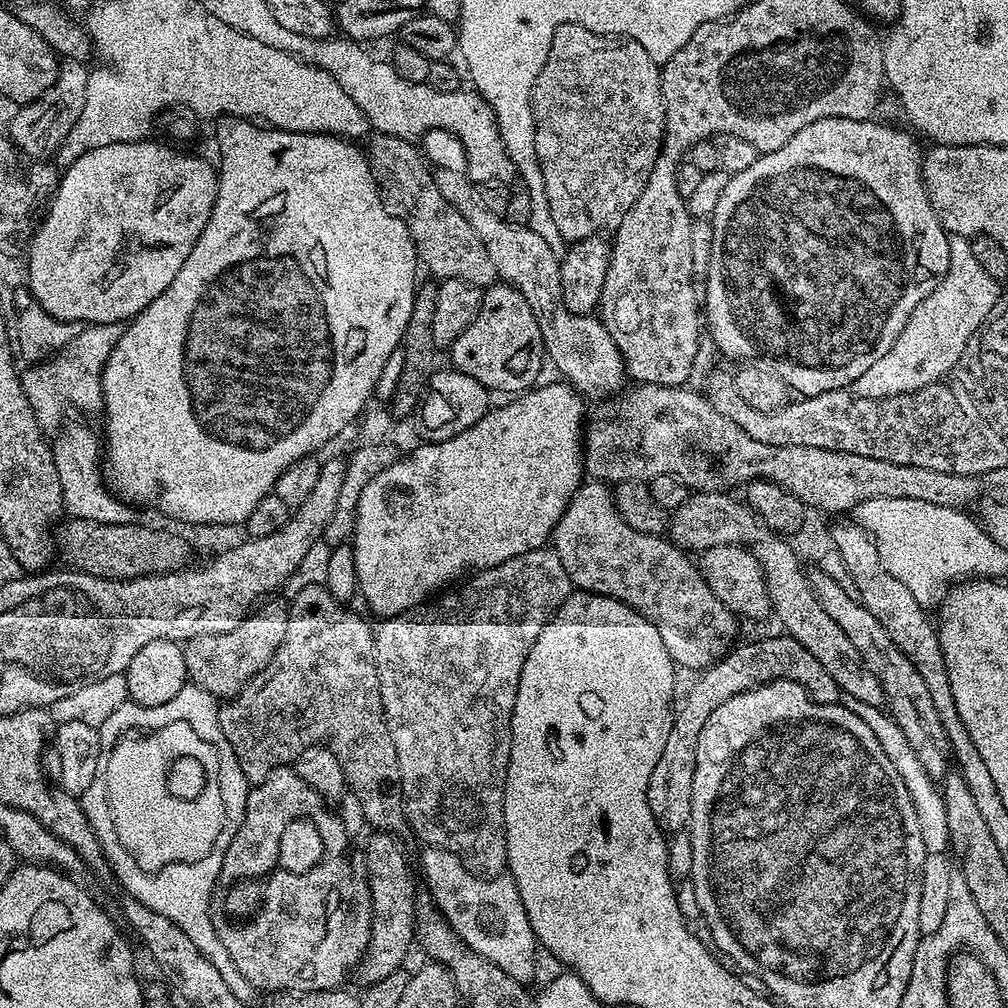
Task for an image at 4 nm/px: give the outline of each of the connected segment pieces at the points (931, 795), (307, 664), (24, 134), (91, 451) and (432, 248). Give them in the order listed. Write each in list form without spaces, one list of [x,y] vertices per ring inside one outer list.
[[[844,696],[842,703],[845,708],[858,714],[858,718],[862,718],[862,722],[866,722],[866,726],[870,726],[874,738],[878,738],[878,746],[882,746],[886,758],[894,765],[894,770],[898,770],[898,778],[902,778],[902,782],[906,782],[906,790],[910,794],[910,798],[914,802],[914,810],[918,814],[918,826],[922,830],[922,846],[925,853],[947,853],[949,851],[950,830],[946,827],[944,799],[940,796],[937,781],[926,774],[926,768],[922,766],[910,738],[906,738],[906,734],[902,734],[902,726],[898,726],[898,722],[893,716],[881,707],[866,706],[866,702],[860,702],[858,698]]]
[[[324,584],[308,585],[300,594],[292,598],[286,622],[286,638],[280,643],[267,666],[257,676],[248,680],[237,696],[225,699],[219,705],[218,726],[222,726],[222,734],[226,734],[226,742],[230,742],[230,750],[234,750],[234,758],[238,758],[238,766],[242,766],[244,777],[248,779],[249,785],[261,784],[266,774],[270,774],[270,770],[291,765],[307,747],[315,744],[324,745],[334,752],[335,758],[338,758],[338,763],[342,766],[347,780],[347,787],[356,795],[356,800],[360,803],[360,812],[373,824],[371,827],[381,832],[407,833],[409,831],[408,817],[404,815],[404,796],[400,792],[398,754],[394,754],[394,742],[390,742],[390,730],[384,721],[382,698],[378,690],[378,670],[374,662],[374,628],[371,623],[368,625],[362,617],[355,616],[350,608],[333,598]]]
[[[79,60],[61,63],[53,84],[36,100],[15,109],[16,113],[12,116],[12,125],[9,126],[7,135],[15,144],[17,152],[25,157],[32,156],[28,158],[48,158],[63,144],[74,122],[78,122],[78,114],[82,114],[82,105],[90,90],[89,69],[84,67]]]
[[[67,424],[56,434],[51,443],[52,456],[55,458],[55,469],[58,470],[58,480],[62,485],[64,512],[69,517],[90,522],[106,522],[107,524],[130,524],[137,519],[137,509],[129,501],[121,500],[106,485],[104,474],[98,466],[98,454],[102,452],[99,437],[88,434],[84,436],[86,428],[82,424]]]
[[[466,218],[460,220],[412,220],[410,238],[416,247],[419,263],[428,268],[436,268],[440,280],[461,280],[478,289],[485,289],[497,279],[494,262],[486,254],[486,246],[474,234]]]

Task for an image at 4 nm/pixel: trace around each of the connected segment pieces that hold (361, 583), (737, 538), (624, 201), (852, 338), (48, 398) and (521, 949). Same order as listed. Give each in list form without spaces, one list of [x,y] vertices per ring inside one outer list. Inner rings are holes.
[[[567,382],[559,383],[541,383],[539,386],[529,388],[526,392],[519,393],[515,398],[509,399],[512,400],[509,404],[504,404],[501,408],[493,407],[481,420],[474,422],[474,426],[467,428],[466,434],[458,434],[449,440],[419,443],[418,448],[411,449],[407,453],[408,462],[406,464],[398,459],[392,465],[386,466],[380,474],[375,474],[374,478],[371,478],[370,482],[366,484],[366,488],[360,494],[356,528],[352,532],[350,544],[351,546],[358,546],[358,550],[353,550],[353,552],[362,554],[362,564],[356,564],[356,586],[359,595],[364,595],[369,610],[376,615],[376,618],[397,616],[406,610],[417,608],[433,594],[439,593],[445,586],[451,585],[469,574],[493,568],[506,562],[507,559],[515,558],[522,551],[522,546],[527,546],[529,549],[545,547],[547,540],[544,539],[547,536],[549,539],[555,533],[556,524],[562,518],[566,506],[572,500],[573,494],[579,490],[586,476],[584,471],[584,442],[582,439],[582,433],[586,428],[586,408],[584,412],[584,404],[580,401],[583,400],[581,393],[577,392]],[[404,504],[420,504],[420,512],[412,512],[412,506],[404,506]],[[440,504],[456,504],[456,508],[448,508],[448,512],[456,512],[456,516],[444,516],[444,508],[440,508]]]
[[[699,489],[691,493],[668,520],[667,533],[676,547],[694,554],[716,546],[737,544],[748,546],[761,539],[762,525],[747,503],[738,501],[727,491]]]
[[[624,38],[624,48],[608,50],[608,52],[594,52],[592,60],[598,64],[580,64],[574,68],[574,76],[568,82],[550,82],[550,92],[566,92],[566,106],[532,106],[534,114],[534,146],[538,150],[538,162],[542,166],[542,178],[546,178],[546,207],[556,232],[562,239],[578,241],[590,239],[597,234],[604,234],[604,231],[614,230],[622,222],[626,210],[634,206],[638,194],[646,186],[646,178],[650,178],[650,170],[660,153],[660,145],[664,143],[664,99],[660,89],[661,65],[656,63],[638,42]]]
[[[822,118],[818,122],[810,122],[810,126],[798,130],[798,134],[794,134],[794,138],[790,138],[790,142],[778,150],[757,155],[754,166],[731,173],[726,190],[722,190],[722,198],[718,198],[718,206],[714,206],[710,217],[712,249],[708,252],[708,281],[704,288],[702,284],[702,316],[706,321],[707,335],[716,344],[721,357],[744,356],[747,352],[753,352],[769,360],[764,362],[770,365],[771,371],[777,372],[789,389],[801,397],[847,389],[872,369],[872,356],[864,356],[868,348],[880,338],[882,342],[878,348],[890,350],[890,346],[894,346],[918,302],[922,302],[922,298],[926,298],[926,294],[930,294],[930,290],[942,282],[952,261],[949,233],[945,232],[934,214],[924,189],[924,179],[920,176],[922,148],[916,145],[917,137],[911,131],[903,132],[900,128],[887,128],[884,124],[876,123],[875,119],[846,122],[842,118]]]
[[[89,324],[81,327],[80,333],[61,352],[57,352],[47,362],[36,362],[25,367],[28,369],[23,369],[20,385],[41,429],[59,429],[62,424],[60,412],[66,411],[67,408],[92,412],[103,405],[102,374],[110,350],[114,348],[124,329],[124,324]]]
[[[431,846],[423,849],[420,868],[424,871],[424,884],[428,887],[431,903],[444,916],[444,921],[454,929],[478,954],[490,958],[514,978],[514,982],[531,985],[536,976],[538,941],[526,918],[518,886],[507,874],[487,878],[471,872],[452,852]]]

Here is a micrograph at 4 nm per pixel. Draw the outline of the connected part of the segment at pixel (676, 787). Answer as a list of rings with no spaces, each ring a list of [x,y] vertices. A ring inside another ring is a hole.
[[[779,635],[764,636],[749,644],[737,643],[715,664],[697,675],[700,677],[689,686],[680,709],[678,704],[672,717],[666,746],[663,747],[658,766],[654,766],[649,778],[648,802],[661,829],[673,834],[688,827],[690,802],[694,798],[694,762],[698,754],[698,734],[702,734],[702,726],[706,726],[710,714],[714,714],[714,710],[718,710],[722,702],[760,684],[769,684],[771,680],[796,680],[810,699],[819,704],[835,704],[841,699],[840,687],[834,682],[834,678],[830,678],[822,662],[818,662],[818,658],[814,658],[814,654],[810,654],[810,650],[806,650],[806,646],[802,646],[802,642],[798,642],[793,636]]]

